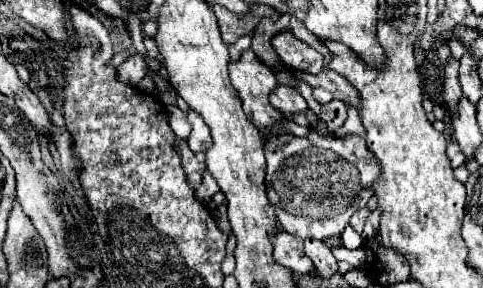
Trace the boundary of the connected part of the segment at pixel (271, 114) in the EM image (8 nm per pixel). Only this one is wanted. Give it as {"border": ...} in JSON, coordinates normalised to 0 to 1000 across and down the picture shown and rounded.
{"border":[[[509,174],[497,208],[476,215],[476,285],[501,340],[509,403],[538,451],[542,479],[551,486],[563,472],[551,451],[563,431],[584,424],[580,389],[555,354],[555,326],[576,299],[567,250],[542,208],[534,208],[522,174]]]}

